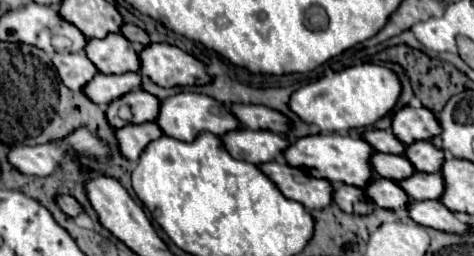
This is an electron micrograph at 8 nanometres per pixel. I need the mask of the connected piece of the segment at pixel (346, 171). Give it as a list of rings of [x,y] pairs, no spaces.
[[[314,134],[314,136],[298,138],[284,152],[286,162],[290,166],[300,168],[312,178],[344,182],[344,184],[352,184],[358,188],[364,188],[374,180],[374,168],[370,162],[372,154],[374,150],[364,138],[352,138],[352,136],[340,136],[340,134]]]

